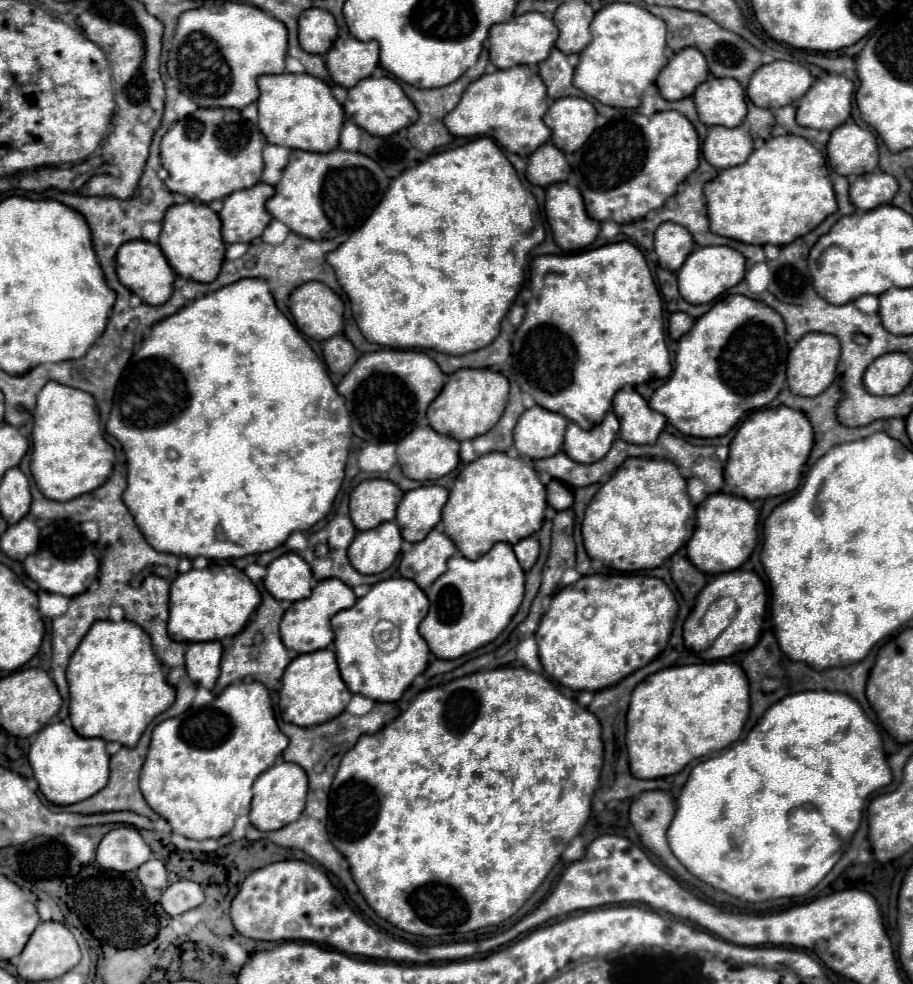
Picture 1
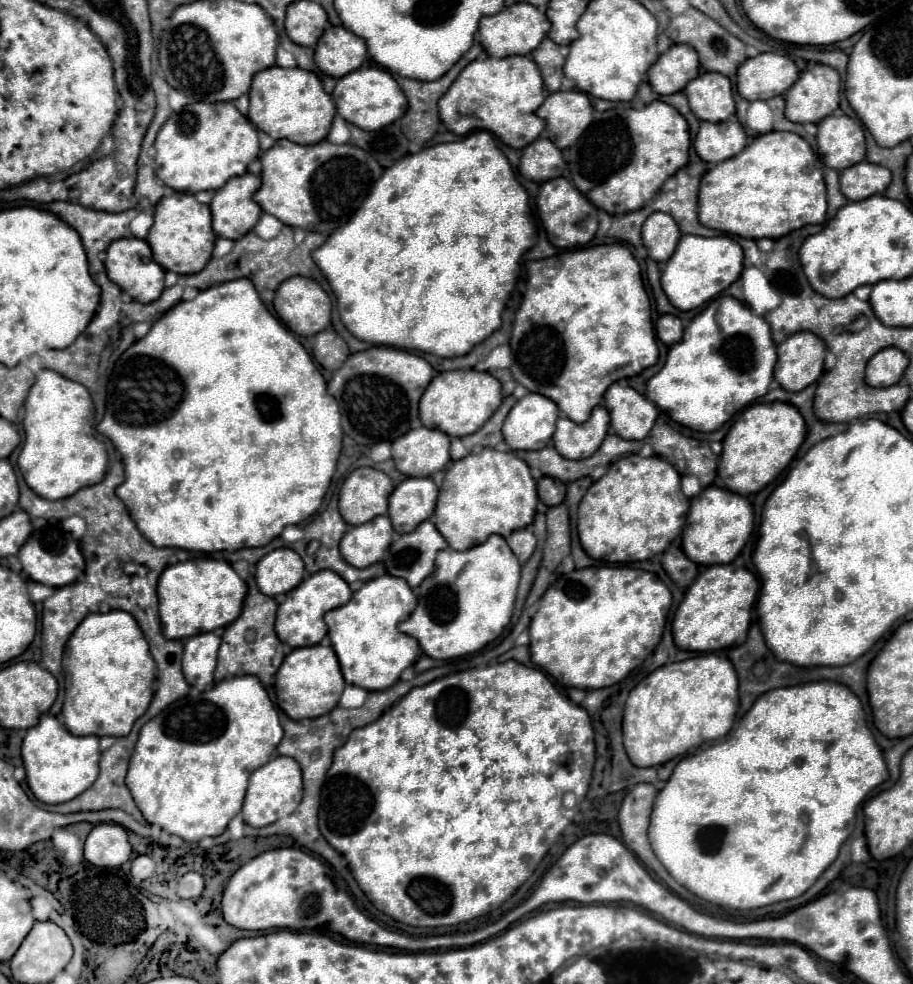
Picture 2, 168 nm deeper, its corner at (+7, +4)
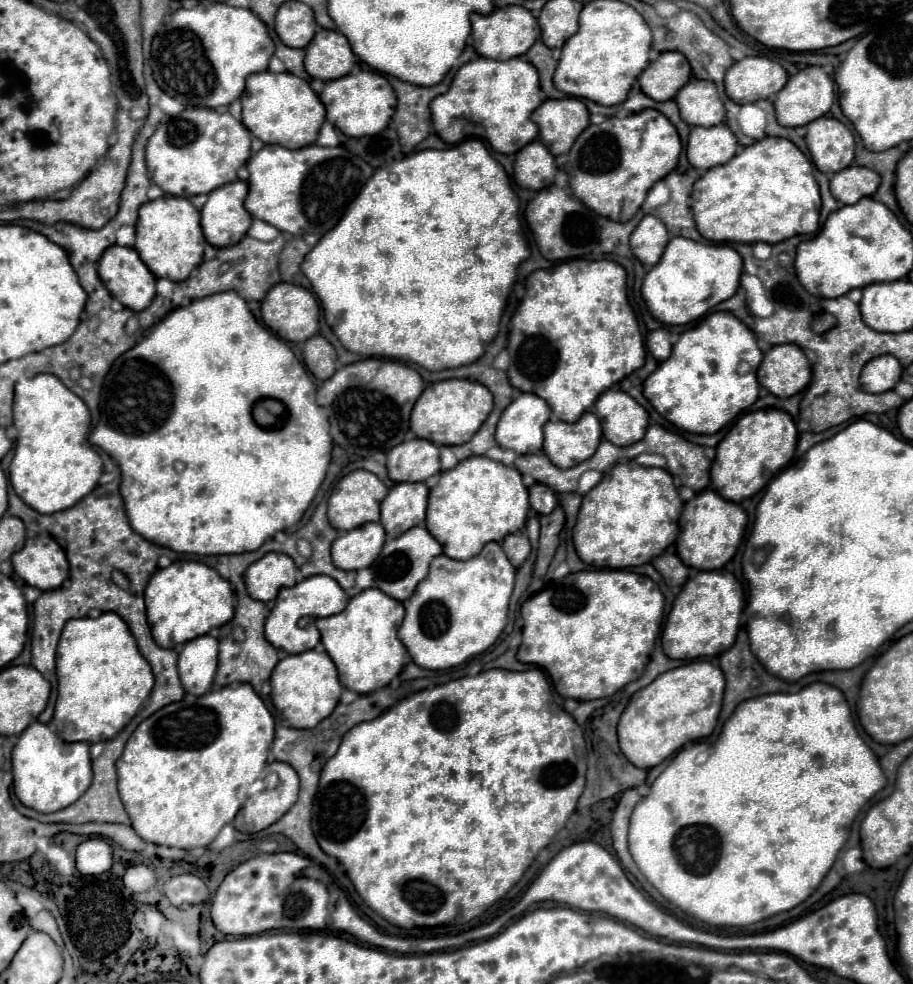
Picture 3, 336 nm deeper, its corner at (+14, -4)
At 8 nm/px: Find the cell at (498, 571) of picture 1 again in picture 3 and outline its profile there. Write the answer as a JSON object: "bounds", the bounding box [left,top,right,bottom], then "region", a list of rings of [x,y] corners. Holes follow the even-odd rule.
{"bounds":[398,541,516,671],"region":[[[494,541],[484,545],[484,549],[468,561],[456,561],[446,555],[434,557],[430,563],[428,577],[416,587],[412,597],[404,601],[406,617],[398,629],[398,637],[406,645],[414,663],[432,671],[450,669],[486,651],[506,627],[510,596],[514,588],[514,571],[516,569],[510,569],[508,557]]]}

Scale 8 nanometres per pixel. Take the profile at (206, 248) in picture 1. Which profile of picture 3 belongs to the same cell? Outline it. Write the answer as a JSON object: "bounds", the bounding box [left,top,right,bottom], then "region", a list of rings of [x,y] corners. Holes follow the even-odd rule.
{"bounds":[134,195,206,281],"region":[[[168,195],[140,207],[134,249],[156,277],[166,277],[170,281],[188,279],[188,275],[202,263],[204,247],[206,239],[200,227],[200,211],[188,199]]]}

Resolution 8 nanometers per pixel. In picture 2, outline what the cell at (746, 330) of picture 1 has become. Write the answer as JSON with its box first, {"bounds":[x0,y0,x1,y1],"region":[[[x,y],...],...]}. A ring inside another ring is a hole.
{"bounds":[647,297,777,431],"region":[[[715,297],[685,329],[683,339],[669,347],[667,361],[663,369],[647,381],[647,397],[663,409],[673,421],[695,429],[695,431],[717,431],[733,415],[743,411],[749,403],[763,397],[769,391],[773,379],[773,367],[777,361],[777,349],[771,339],[771,329],[767,321],[759,315],[753,315],[735,297]]]}

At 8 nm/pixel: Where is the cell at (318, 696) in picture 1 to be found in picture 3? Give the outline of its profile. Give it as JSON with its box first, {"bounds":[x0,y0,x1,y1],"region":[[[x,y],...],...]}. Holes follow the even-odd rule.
{"bounds":[270,649,342,729],"region":[[[314,649],[298,655],[288,655],[286,659],[282,659],[272,671],[270,685],[272,685],[274,707],[288,721],[288,725],[296,729],[316,727],[322,719],[326,719],[334,711],[342,693],[336,665],[328,657],[328,653],[324,651],[318,653]]]}

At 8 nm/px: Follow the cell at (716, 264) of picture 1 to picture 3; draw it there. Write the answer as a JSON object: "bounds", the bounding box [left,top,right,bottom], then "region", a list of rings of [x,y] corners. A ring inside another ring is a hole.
{"bounds":[642,237,742,325],"region":[[[672,237],[658,265],[642,283],[642,297],[650,313],[664,325],[684,325],[702,319],[714,305],[730,299],[740,283],[742,257],[730,245],[704,245],[686,237]]]}

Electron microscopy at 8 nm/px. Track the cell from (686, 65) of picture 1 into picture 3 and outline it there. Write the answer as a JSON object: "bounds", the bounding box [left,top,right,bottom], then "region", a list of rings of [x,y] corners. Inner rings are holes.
{"bounds":[640,51,692,101],"region":[[[666,51],[640,73],[640,89],[654,101],[670,101],[690,81],[692,69],[682,53]]]}

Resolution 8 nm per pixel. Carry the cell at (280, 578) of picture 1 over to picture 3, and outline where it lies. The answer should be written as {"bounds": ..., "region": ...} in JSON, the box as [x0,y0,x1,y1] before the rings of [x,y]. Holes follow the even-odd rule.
{"bounds":[246,553,296,601],"region":[[[268,553],[260,561],[252,563],[246,573],[246,589],[252,599],[274,601],[282,587],[296,585],[296,565],[284,553]]]}

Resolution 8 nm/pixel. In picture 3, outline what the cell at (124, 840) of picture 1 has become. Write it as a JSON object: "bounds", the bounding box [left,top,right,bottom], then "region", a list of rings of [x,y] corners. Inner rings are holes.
{"bounds":[76,837,112,875],"region":[[[92,837],[78,845],[76,849],[76,869],[82,875],[100,875],[112,867],[112,847],[100,839]]]}

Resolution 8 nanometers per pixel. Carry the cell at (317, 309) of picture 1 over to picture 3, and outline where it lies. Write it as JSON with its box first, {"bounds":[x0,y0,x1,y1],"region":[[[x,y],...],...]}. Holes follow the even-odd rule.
{"bounds":[262,283,320,343],"region":[[[278,283],[268,291],[268,295],[262,301],[262,321],[284,341],[300,343],[306,341],[308,337],[318,335],[318,317],[320,317],[320,305],[316,297],[308,289],[298,285]]]}

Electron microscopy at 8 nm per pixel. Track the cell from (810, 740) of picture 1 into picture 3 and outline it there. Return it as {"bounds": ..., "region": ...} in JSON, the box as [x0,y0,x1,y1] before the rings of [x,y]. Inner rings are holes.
{"bounds":[628,683,886,927],"region":[[[812,683],[794,695],[790,693],[760,695],[760,697],[742,701],[736,707],[734,715],[724,723],[724,729],[718,735],[714,745],[692,743],[684,747],[674,757],[674,761],[660,773],[660,777],[652,783],[650,793],[636,805],[630,817],[630,831],[628,831],[630,853],[638,869],[662,893],[662,897],[674,903],[676,907],[680,907],[684,913],[716,927],[744,927],[744,925],[768,919],[772,915],[778,915],[782,911],[790,911],[816,891],[824,875],[830,871],[838,851],[846,843],[850,835],[850,825],[858,815],[860,807],[884,785],[886,785],[886,777],[878,765],[878,757],[870,751],[870,747],[858,735],[850,715],[850,707],[840,689],[826,683]]]}

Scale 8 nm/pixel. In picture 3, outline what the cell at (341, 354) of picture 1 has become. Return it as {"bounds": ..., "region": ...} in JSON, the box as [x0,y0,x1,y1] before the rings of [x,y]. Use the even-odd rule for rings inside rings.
{"bounds":[304,335,336,379],"region":[[[316,335],[306,341],[304,363],[316,379],[328,379],[336,371],[336,351],[324,337]]]}

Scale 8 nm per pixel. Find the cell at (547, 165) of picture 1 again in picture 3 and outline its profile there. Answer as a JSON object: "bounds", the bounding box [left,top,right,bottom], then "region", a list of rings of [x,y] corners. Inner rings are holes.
{"bounds":[514,141,556,191],"region":[[[540,141],[528,143],[516,153],[514,161],[514,181],[524,189],[540,191],[554,183],[556,163],[548,153],[548,147]]]}

